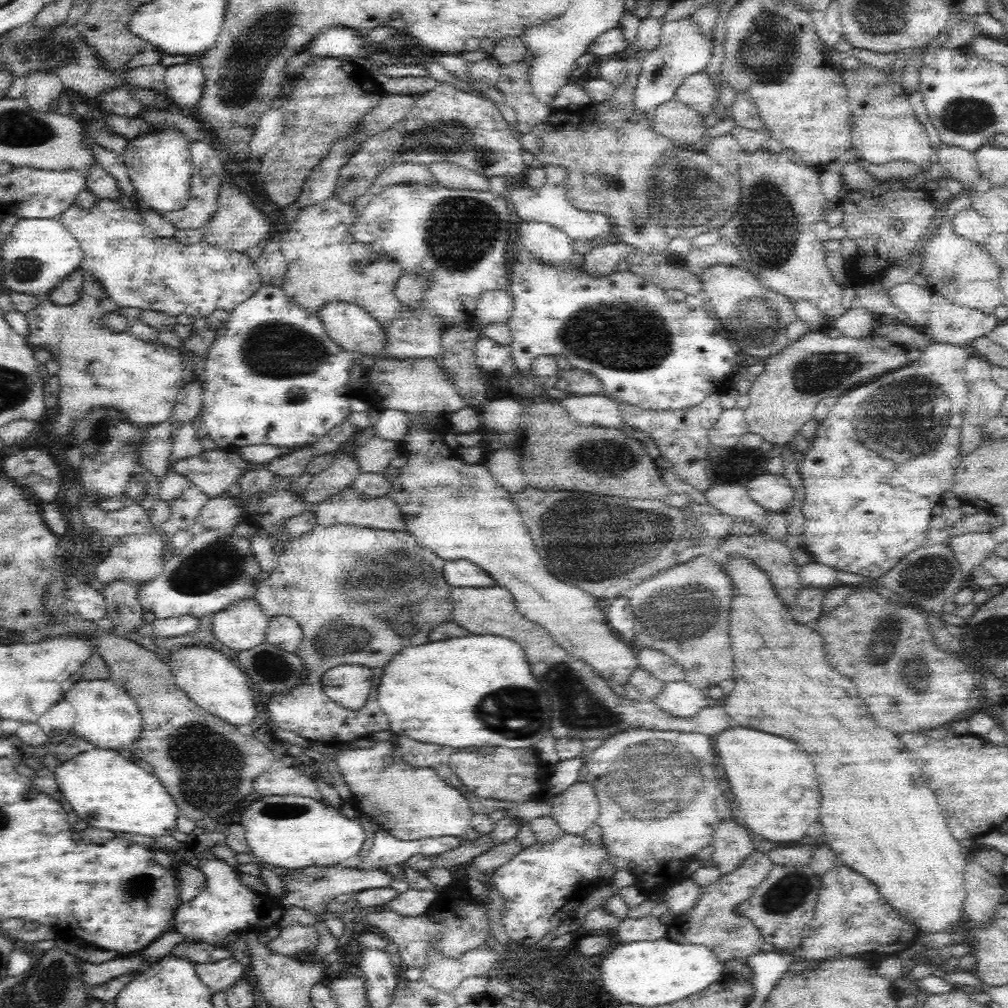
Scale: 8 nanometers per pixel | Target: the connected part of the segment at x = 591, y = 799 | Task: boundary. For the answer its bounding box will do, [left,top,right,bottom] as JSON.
[550,781,599,836]

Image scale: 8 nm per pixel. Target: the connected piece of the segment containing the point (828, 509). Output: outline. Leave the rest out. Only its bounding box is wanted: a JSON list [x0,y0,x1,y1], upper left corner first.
[799,342,972,580]

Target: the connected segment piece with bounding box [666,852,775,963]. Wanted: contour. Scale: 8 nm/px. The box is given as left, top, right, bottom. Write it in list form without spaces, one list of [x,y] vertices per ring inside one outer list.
[[[753,852],[738,865],[738,868],[722,875],[714,883],[701,887],[698,902],[688,915],[673,918],[668,925],[666,937],[680,944],[706,945],[723,963],[732,959],[742,960],[756,954],[765,943],[764,939],[754,923],[742,915],[738,906],[754,894],[774,866],[768,854]]]

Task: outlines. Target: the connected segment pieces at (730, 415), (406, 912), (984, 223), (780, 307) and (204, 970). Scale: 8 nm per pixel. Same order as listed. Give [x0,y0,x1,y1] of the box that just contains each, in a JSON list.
[[708,407,748,448],[388,888,439,916],[953,208,992,245],[700,263,796,360],[195,957,249,995]]

